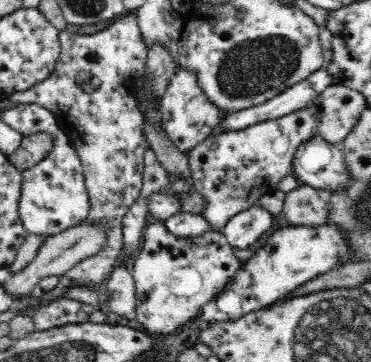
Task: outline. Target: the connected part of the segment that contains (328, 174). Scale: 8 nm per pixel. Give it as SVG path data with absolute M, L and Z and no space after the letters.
M310 138L297 148L293 174L300 184L319 190L340 190L348 184L342 148L320 138Z

